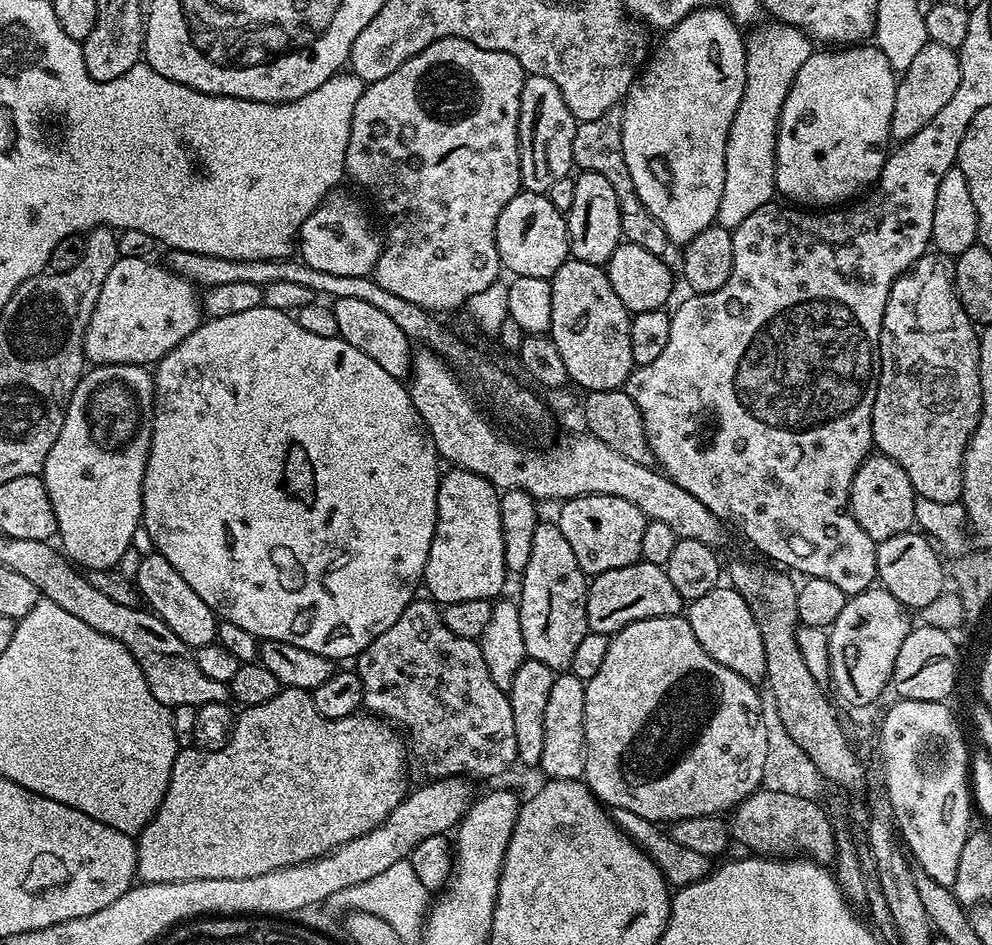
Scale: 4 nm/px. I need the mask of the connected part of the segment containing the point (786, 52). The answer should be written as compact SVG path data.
M779 22L769 25L766 28L753 27L746 36L746 86L742 90L742 102L738 102L738 110L730 126L730 138L726 142L726 182L722 185L722 202L718 202L716 215L716 223L729 230L746 222L746 218L750 218L750 214L754 214L758 206L773 203L777 195L776 131L780 111L786 102L786 94L790 94L794 74L798 74L802 62L806 62L806 58L810 58L814 51L813 41L800 28L791 28L789 24Z

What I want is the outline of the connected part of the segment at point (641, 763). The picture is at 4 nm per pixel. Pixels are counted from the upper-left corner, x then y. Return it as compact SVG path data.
M683 615L642 618L638 622L630 622L630 626L612 633L606 658L602 658L602 667L598 669L598 674L594 674L594 678L590 678L584 686L586 690L586 718L584 719L586 770L582 777L583 783L587 784L591 792L596 795L596 799L609 809L630 810L630 814L638 814L638 818L646 818L651 824L661 826L686 818L724 814L727 808L728 811L735 809L736 805L741 804L751 792L761 787L766 752L770 747L768 724L764 721L764 708L760 705L760 696L756 693L756 688L757 685L751 680L742 678L742 674L734 674L734 670L722 666L722 662L714 662L714 658L710 658L710 654L702 650L702 642L694 638L694 630L690 630L690 622Z

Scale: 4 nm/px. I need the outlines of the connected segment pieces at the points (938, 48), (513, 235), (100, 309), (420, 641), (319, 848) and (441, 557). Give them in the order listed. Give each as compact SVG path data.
M929 42L918 50L918 55L912 59L910 66L906 66L896 81L894 94L894 114L890 118L891 139L896 142L909 140L958 90L960 81L960 58L957 49Z
M522 190L517 196L510 198L502 214L498 214L496 245L501 265L507 271L509 268L513 277L549 279L570 256L565 213L559 212L545 193Z
M121 255L120 260L106 274L102 294L84 335L84 359L89 365L142 364L152 366L159 362L178 342L185 340L202 323L202 304L197 289L186 278L175 276L163 263L151 264L140 256Z
M414 598L411 600L406 606L406 610L402 610L398 622L394 622L394 626L390 626L390 630L382 630L382 634L378 634L378 638L374 638L374 642L370 642L370 646L363 648L360 655L355 657L354 670L362 678L362 686L364 687L363 707L377 717L387 718L393 725L399 726L401 729L408 728L413 742L416 743L417 750L424 755L429 770L433 772L431 774L433 777L463 776L473 778L472 776L496 776L499 772L506 771L511 764L515 765L517 763L516 743L514 742L514 714L510 714L508 693L503 692L498 686L494 686L494 678L490 678L490 670L486 670L486 662L482 662L482 650L479 643L475 640L458 638L458 634L446 630L441 609L431 599L420 599Z
M281 687L278 694L274 694L274 698L270 698L270 702L262 702L258 706L250 706L244 708L243 711L235 717L232 725L232 734L228 738L228 744L222 746L213 752L203 752L202 749L195 746L184 746L179 749L174 758L174 766L170 770L170 782L166 794L162 798L160 807L155 809L152 814L152 821L138 834L136 840L136 871L139 879L146 884L161 884L162 882L174 882L175 880L201 880L202 878L254 878L258 874L270 874L270 870L282 870L283 868L294 866L295 864L305 864L308 860L317 860L320 856L326 856L336 848L341 848L346 842L350 842L354 838L358 838L362 834L366 834L370 830L377 828L379 824L391 814L399 804L402 803L405 796L410 791L410 783L408 784L408 772L404 769L404 744L400 741L401 733L397 731L391 723L385 722L383 719L377 718L372 714L353 714L346 718L326 718L322 714L318 714L318 710L312 701L312 693L302 690L301 688L285 688Z
M453 467L440 477L438 510L436 511L436 533L430 542L430 554L424 567L423 587L437 605L475 600L495 601L504 588L504 579L510 576L502 546L502 514L500 492L486 478L465 468Z

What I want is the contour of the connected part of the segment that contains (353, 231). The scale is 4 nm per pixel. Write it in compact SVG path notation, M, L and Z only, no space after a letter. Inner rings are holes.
M344 190L333 191L302 222L298 237L298 256L314 270L326 274L367 276L373 271L380 257L381 237L376 237L364 208Z

